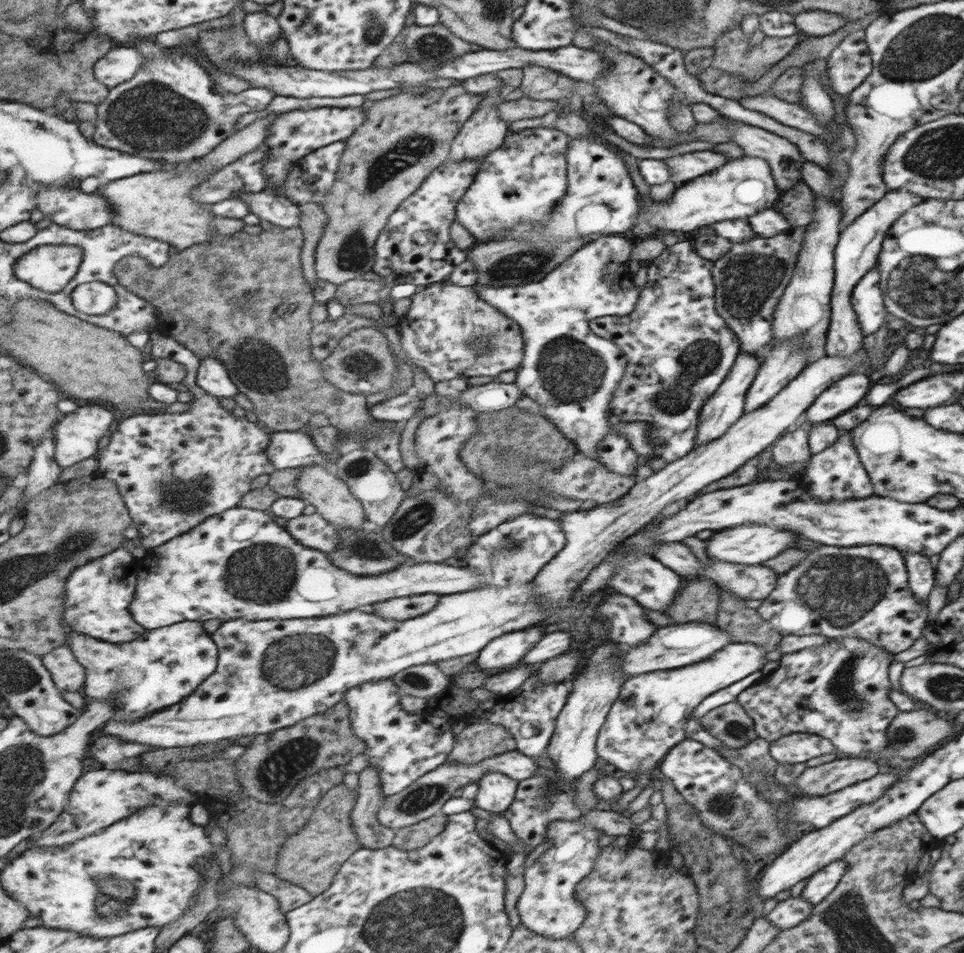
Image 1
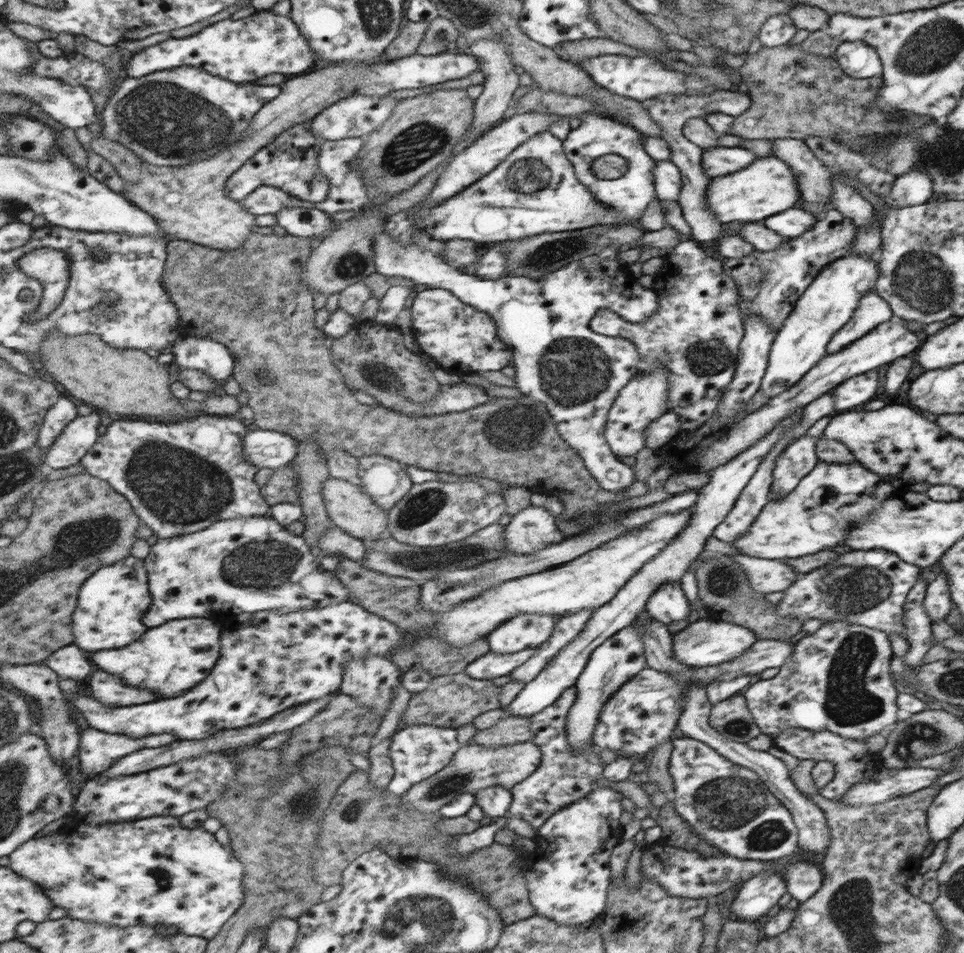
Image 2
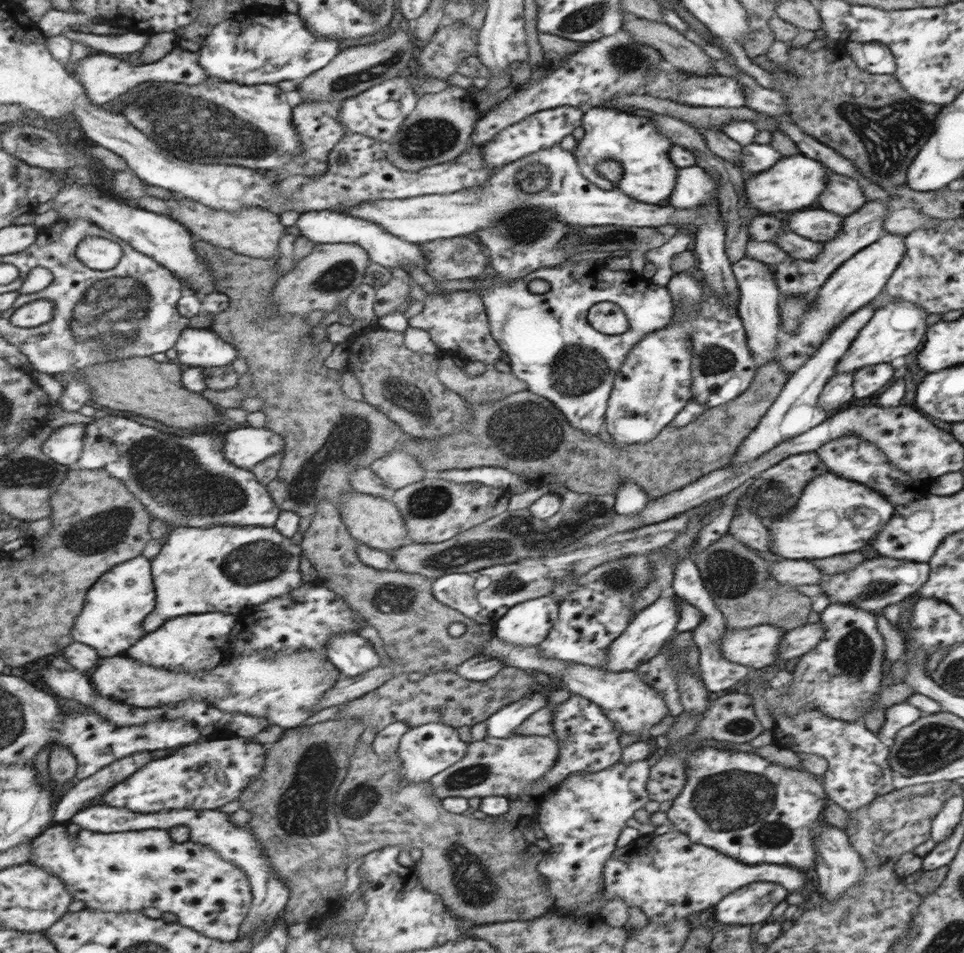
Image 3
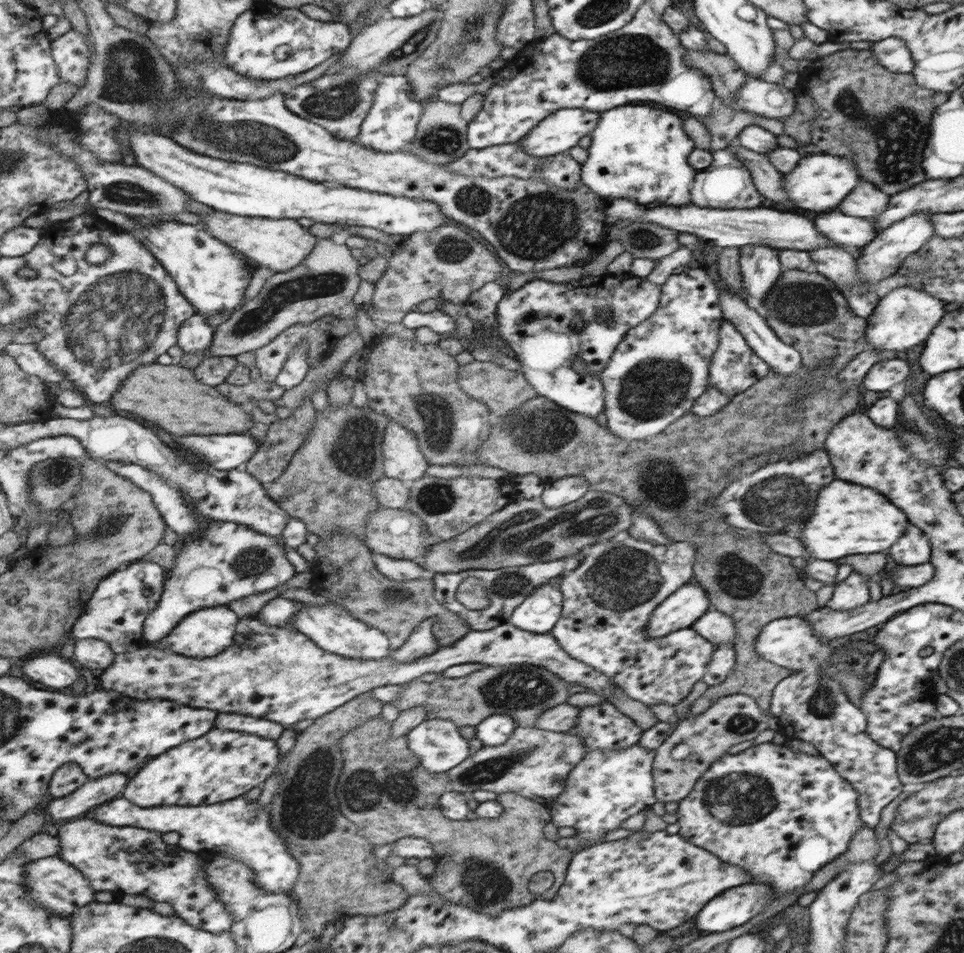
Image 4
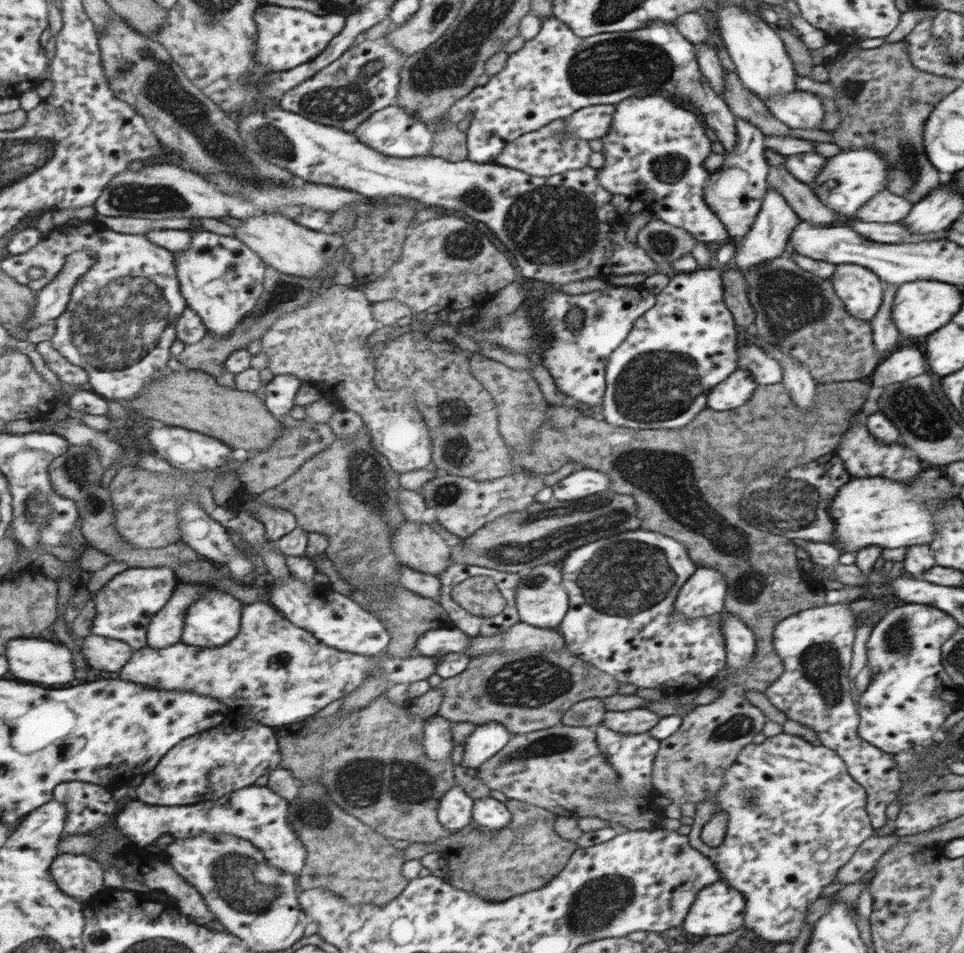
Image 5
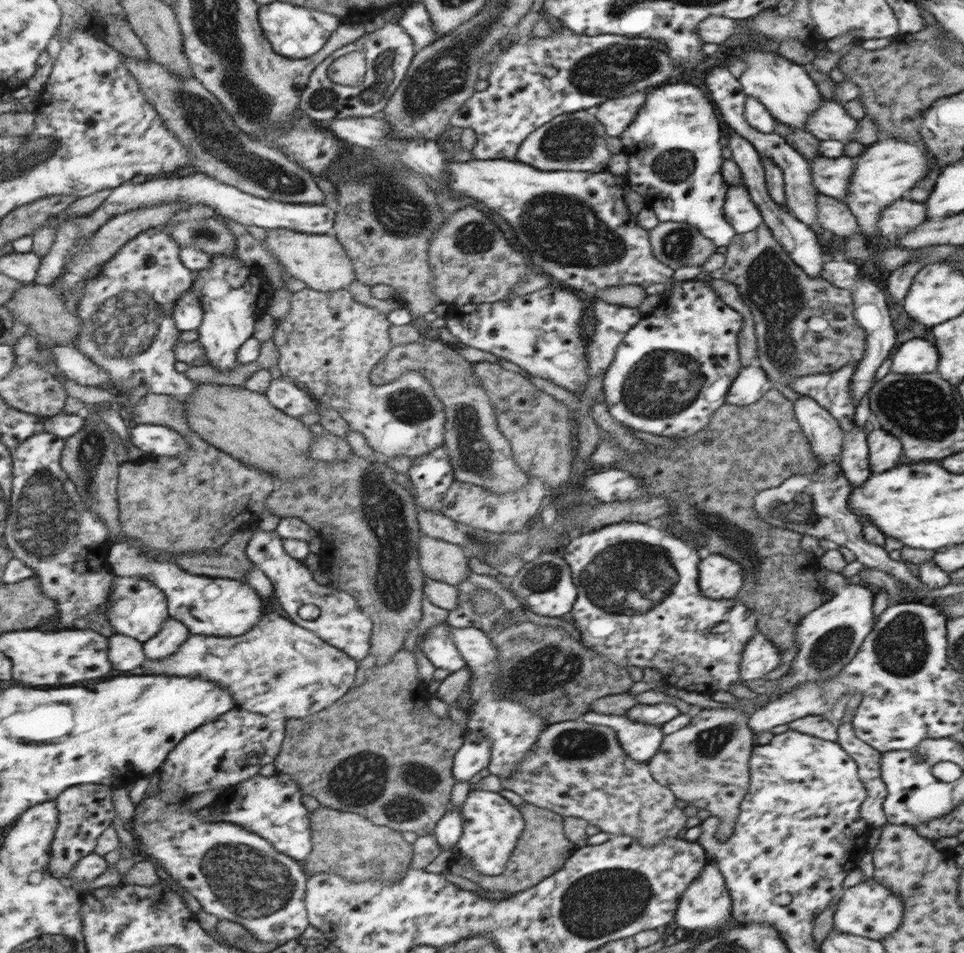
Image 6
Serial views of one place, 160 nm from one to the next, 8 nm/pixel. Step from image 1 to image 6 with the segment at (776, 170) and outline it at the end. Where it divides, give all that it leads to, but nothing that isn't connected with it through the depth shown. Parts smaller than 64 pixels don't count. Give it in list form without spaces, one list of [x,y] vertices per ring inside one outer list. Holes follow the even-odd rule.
[[[898,198],[879,213],[878,234],[897,245],[901,236],[923,221],[927,221],[924,203]]]

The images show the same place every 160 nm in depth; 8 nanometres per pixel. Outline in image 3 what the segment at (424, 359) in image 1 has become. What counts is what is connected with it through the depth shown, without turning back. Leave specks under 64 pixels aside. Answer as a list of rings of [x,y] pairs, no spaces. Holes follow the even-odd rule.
[[[454,291],[447,293],[447,296],[427,293],[421,302],[422,310],[409,317],[408,326],[428,332],[431,342],[438,350],[444,350],[443,353],[439,351],[439,355],[448,355],[449,359],[477,360],[488,367],[495,364],[496,360],[504,358],[501,347],[490,334],[489,319],[486,317],[478,291]]]

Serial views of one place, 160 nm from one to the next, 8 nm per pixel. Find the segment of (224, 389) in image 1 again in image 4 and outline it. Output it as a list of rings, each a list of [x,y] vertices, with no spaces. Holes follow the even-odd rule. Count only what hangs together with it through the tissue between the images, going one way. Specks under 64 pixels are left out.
[[[204,315],[189,318],[178,332],[178,346],[184,354],[204,352],[214,342],[216,328],[205,321]]]

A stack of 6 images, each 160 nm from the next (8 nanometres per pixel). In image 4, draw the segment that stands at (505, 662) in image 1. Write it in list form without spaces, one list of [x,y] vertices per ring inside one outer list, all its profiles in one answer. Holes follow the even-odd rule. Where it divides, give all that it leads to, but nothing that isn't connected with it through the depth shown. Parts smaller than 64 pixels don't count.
[[[556,582],[542,584],[525,596],[510,614],[509,622],[519,630],[534,634],[550,633],[562,610],[562,591]]]

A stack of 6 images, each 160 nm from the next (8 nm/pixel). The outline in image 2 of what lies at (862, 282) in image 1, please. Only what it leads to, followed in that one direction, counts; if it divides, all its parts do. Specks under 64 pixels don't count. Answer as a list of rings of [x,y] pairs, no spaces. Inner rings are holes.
[[[874,291],[865,293],[859,298],[859,304],[853,312],[850,320],[828,340],[827,354],[835,354],[838,350],[845,348],[850,342],[866,336],[871,330],[891,317],[887,302]]]

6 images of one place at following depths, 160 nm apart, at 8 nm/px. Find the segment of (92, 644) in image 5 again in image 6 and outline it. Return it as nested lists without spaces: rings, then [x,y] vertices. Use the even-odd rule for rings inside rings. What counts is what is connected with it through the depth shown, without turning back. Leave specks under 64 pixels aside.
[[[115,635],[109,637],[109,644],[108,657],[119,671],[135,670],[147,659],[145,644],[135,638]]]

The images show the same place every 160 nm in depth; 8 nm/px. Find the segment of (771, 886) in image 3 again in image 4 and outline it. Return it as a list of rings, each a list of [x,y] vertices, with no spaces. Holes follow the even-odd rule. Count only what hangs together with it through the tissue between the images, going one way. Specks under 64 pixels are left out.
[[[741,884],[724,890],[694,918],[694,924],[705,933],[725,932],[741,926],[759,914],[764,906],[774,898],[774,890],[764,884]]]

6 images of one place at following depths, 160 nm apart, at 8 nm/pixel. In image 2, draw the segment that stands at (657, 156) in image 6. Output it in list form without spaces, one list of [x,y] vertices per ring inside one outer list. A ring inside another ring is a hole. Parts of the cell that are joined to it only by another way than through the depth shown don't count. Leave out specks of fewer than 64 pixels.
[[[595,112],[581,113],[581,123],[570,131],[562,140],[562,150],[567,161],[573,166],[575,178],[594,196],[594,199],[622,220],[632,220],[643,212],[647,202],[655,199],[654,173],[657,162],[643,151],[641,134],[632,126],[621,126],[617,121],[611,122],[607,117],[599,118]],[[606,154],[615,154],[627,162],[627,170],[619,178],[599,179],[591,173],[592,162]]]

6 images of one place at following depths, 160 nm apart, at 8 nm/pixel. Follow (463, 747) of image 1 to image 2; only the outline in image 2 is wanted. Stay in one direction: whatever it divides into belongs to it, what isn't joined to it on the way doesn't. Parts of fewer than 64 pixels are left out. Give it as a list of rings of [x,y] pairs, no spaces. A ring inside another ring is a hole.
[[[501,717],[488,729],[476,730],[469,743],[497,748],[529,741],[531,731],[525,717]]]

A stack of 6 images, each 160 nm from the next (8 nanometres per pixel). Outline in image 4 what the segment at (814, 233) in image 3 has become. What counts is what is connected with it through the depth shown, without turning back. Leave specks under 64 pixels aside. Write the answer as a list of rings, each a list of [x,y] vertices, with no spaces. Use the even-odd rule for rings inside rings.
[[[837,210],[817,214],[812,223],[825,238],[840,246],[865,246],[882,231],[868,219],[847,216]]]

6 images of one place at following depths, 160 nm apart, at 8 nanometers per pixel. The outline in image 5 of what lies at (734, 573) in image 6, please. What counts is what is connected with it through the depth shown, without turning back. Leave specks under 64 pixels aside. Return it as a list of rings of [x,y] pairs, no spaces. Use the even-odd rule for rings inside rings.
[[[699,567],[678,590],[674,610],[685,618],[709,616],[725,611],[725,577],[709,567]]]

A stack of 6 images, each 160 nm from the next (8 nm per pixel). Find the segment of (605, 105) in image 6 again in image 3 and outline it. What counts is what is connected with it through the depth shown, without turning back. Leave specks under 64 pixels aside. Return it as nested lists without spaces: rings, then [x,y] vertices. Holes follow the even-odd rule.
[[[557,107],[540,110],[518,123],[506,126],[501,132],[495,134],[493,140],[478,147],[483,157],[483,167],[497,170],[504,165],[513,164],[527,154],[535,154],[537,150],[547,150],[553,145],[558,145],[564,136],[570,134],[575,127],[581,126],[582,114],[583,109],[577,107]]]

